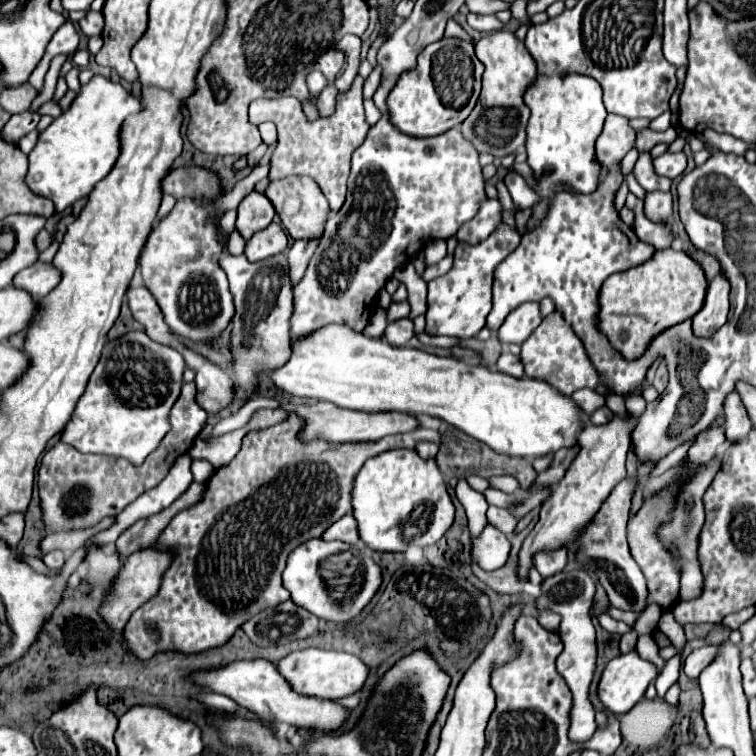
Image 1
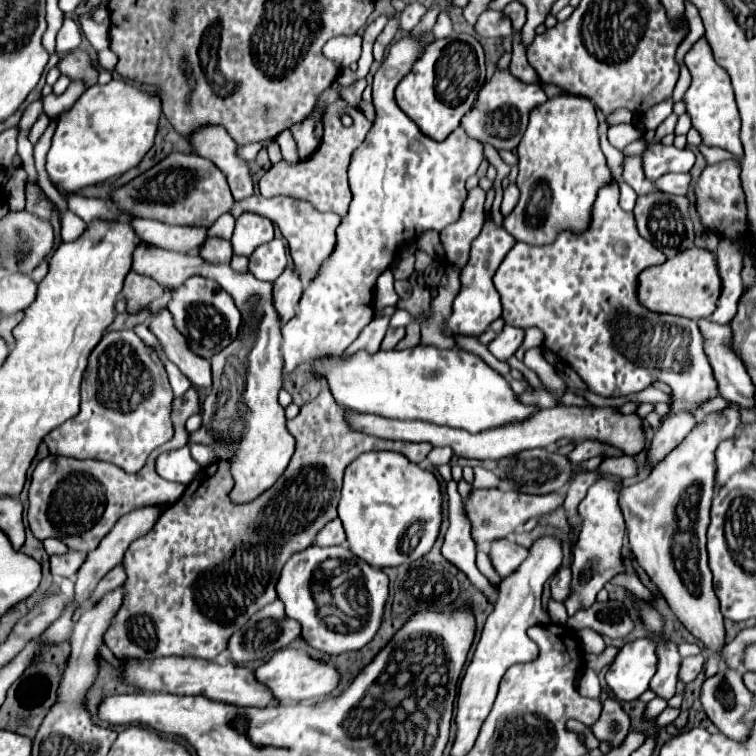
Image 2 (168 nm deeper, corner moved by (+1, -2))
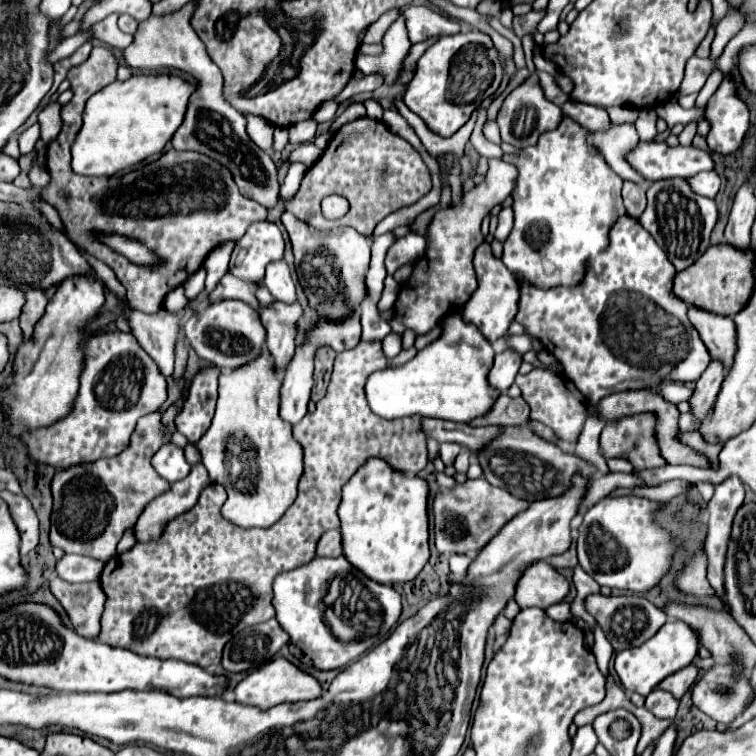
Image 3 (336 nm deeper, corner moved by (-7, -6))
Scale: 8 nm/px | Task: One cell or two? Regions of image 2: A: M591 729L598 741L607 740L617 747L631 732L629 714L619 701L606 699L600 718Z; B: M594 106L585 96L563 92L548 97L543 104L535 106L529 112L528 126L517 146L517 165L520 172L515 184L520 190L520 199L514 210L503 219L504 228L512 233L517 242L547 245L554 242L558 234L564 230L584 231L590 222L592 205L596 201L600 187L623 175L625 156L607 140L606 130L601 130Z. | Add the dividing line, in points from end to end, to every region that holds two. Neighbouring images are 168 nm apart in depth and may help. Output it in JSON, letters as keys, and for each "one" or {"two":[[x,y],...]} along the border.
{"A":"one","B":{"two":[[600,129],[599,145],[605,157],[606,165],[614,177]]}}

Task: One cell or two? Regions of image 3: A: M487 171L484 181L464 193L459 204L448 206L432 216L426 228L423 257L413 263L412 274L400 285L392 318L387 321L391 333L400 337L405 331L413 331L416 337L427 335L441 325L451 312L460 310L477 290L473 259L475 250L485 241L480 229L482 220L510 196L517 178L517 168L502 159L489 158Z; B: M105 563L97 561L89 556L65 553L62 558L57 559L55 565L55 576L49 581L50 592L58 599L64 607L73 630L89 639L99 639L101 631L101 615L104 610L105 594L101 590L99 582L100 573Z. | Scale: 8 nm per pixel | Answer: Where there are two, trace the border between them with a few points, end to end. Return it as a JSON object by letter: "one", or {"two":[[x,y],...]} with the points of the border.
{"A":"one","B":{"two":[[55,576],[61,577],[72,584],[98,581]]}}

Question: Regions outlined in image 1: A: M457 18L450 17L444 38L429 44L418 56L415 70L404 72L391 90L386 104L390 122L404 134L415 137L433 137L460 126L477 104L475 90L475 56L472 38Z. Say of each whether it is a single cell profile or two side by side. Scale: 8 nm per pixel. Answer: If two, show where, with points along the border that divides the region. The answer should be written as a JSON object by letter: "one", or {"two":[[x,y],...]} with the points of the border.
{"A":{"two":[[444,37],[455,36],[471,41]]}}

